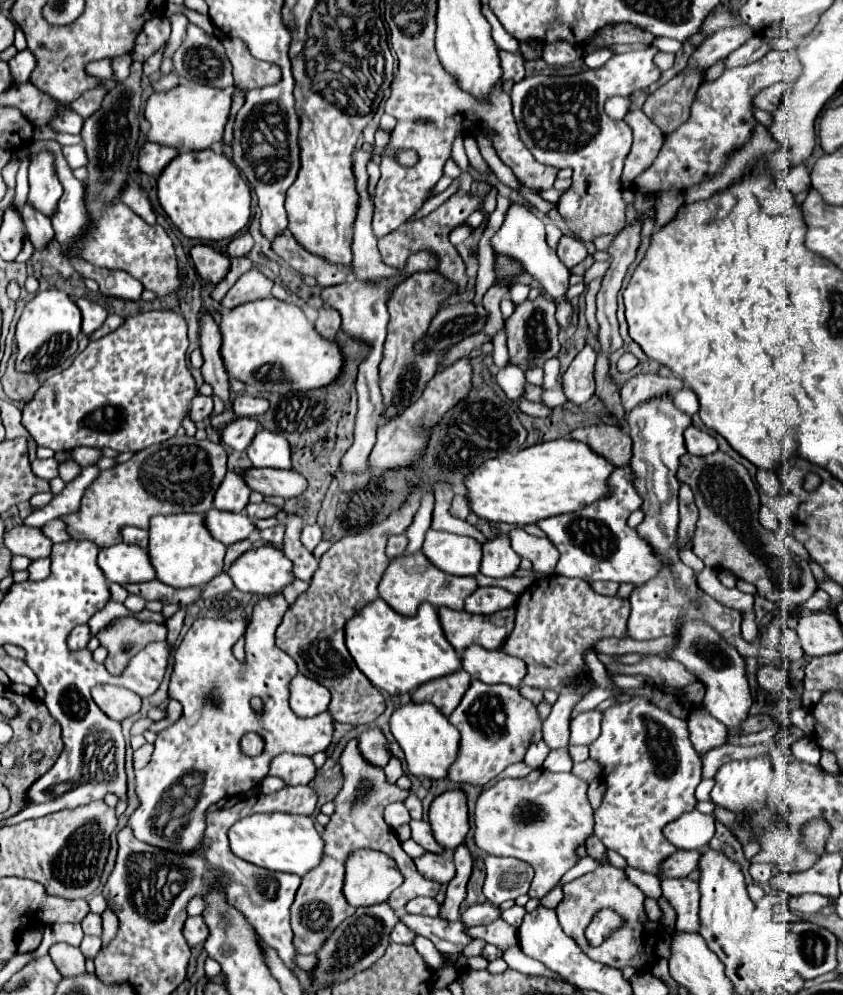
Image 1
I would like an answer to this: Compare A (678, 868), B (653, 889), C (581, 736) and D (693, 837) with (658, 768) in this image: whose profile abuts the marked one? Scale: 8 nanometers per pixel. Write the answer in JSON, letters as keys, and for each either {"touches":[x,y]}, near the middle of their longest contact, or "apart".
{"A":{"touches":[665,859]},"B":{"touches":[642,871]},"C":{"touches":[600,729]},"D":{"touches":[672,821]}}

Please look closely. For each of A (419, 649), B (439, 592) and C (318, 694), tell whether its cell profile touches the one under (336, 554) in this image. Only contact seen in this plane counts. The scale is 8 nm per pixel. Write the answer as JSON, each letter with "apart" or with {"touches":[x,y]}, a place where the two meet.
{"A":{"touches":[351,654]},"B":{"touches":[381,577]},"C":{"touches":[321,685]}}

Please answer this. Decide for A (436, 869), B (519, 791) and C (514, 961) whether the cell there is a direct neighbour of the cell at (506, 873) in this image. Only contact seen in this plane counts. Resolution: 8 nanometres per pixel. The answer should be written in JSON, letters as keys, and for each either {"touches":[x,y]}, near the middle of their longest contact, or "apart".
{"A":"apart","B":{"touches":[520,860]},"C":"apart"}

